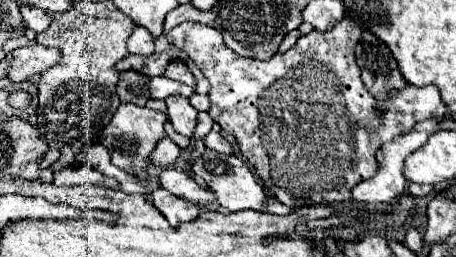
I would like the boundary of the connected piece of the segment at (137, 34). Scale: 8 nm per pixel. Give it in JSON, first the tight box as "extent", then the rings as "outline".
{"extent":[127,27,153,55],"outline":[[[135,27],[129,41],[127,41],[127,51],[129,53],[135,53],[135,55],[151,55],[153,51],[153,39],[151,35],[147,33],[147,29],[141,29],[141,27]]]}

